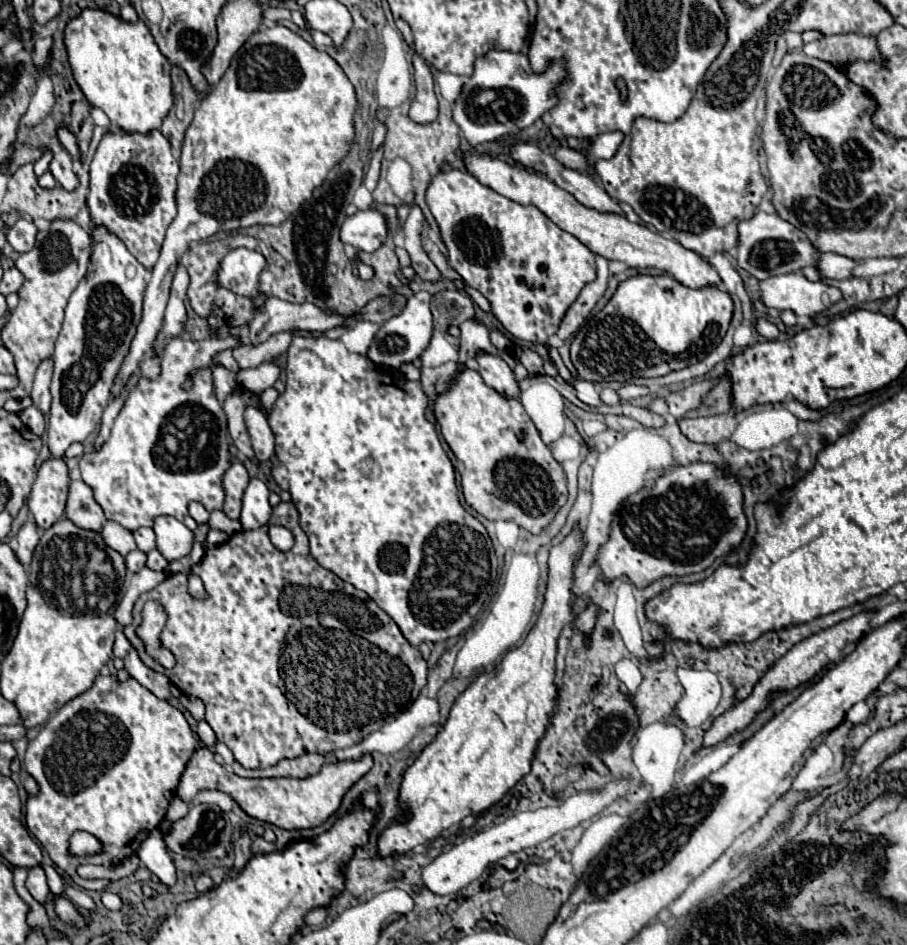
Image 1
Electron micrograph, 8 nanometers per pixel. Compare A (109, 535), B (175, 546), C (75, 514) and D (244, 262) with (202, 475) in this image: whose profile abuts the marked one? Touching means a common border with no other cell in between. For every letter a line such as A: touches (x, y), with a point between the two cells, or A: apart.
A: touches (120, 525)
B: touches (167, 515)
C: touches (93, 497)
D: apart

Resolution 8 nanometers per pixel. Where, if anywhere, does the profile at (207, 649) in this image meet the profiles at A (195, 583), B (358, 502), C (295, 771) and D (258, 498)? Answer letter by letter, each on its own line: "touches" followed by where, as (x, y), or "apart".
A: touches (203, 587)
B: touches (348, 581)
C: touches (279, 760)
D: touches (262, 525)

